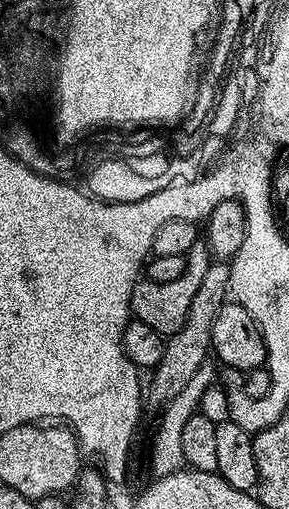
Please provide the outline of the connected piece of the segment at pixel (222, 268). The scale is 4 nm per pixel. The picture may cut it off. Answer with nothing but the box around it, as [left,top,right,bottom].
[147,261,229,408]

